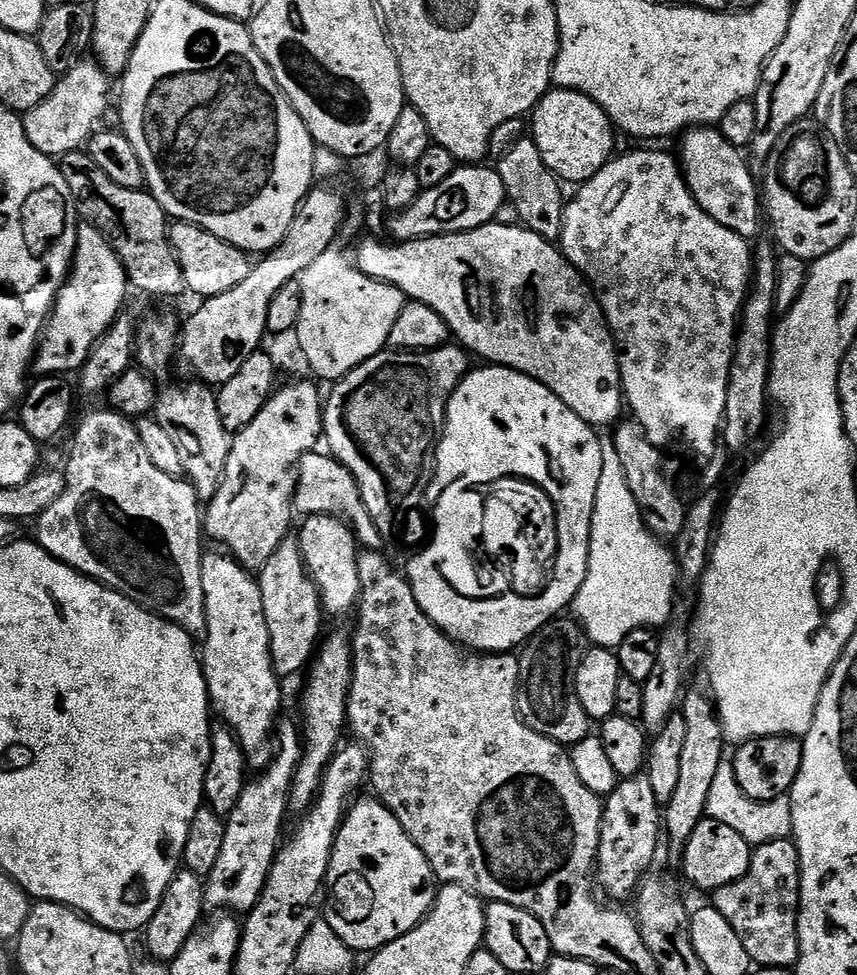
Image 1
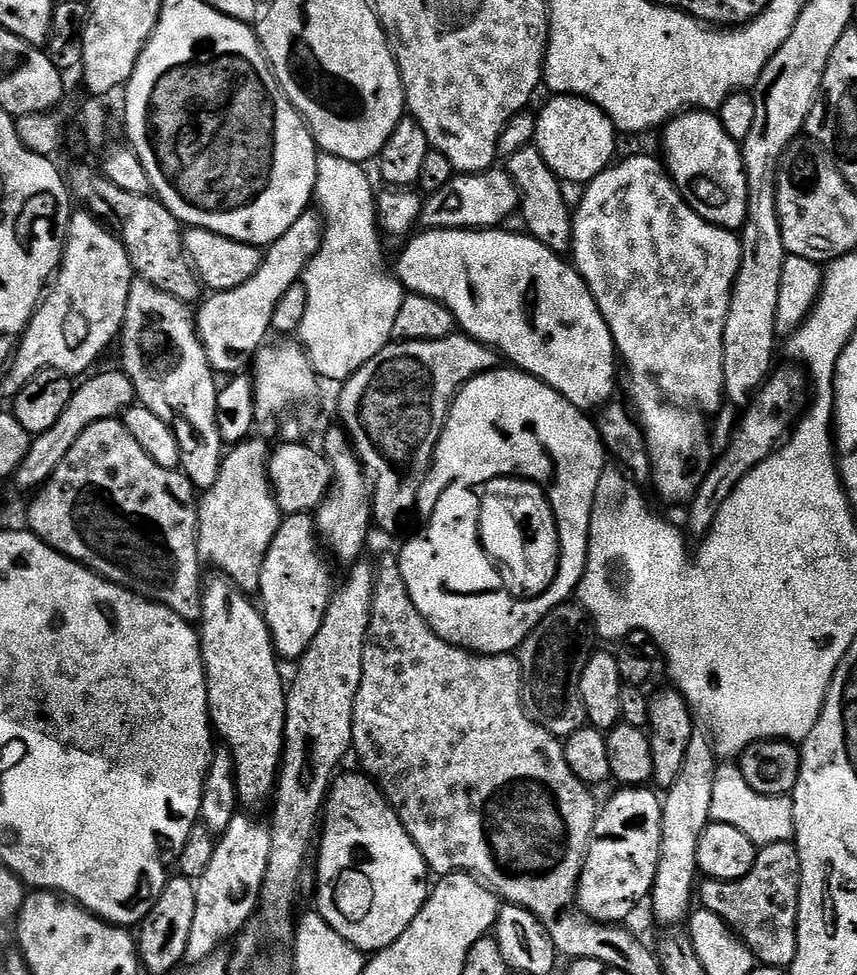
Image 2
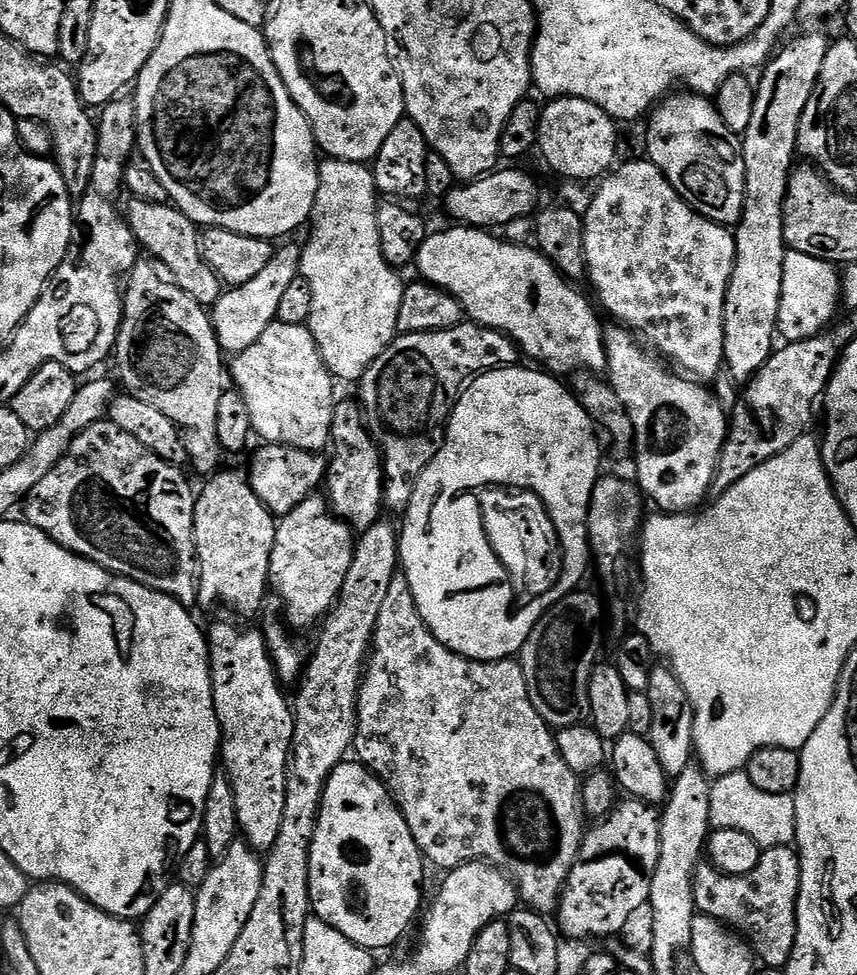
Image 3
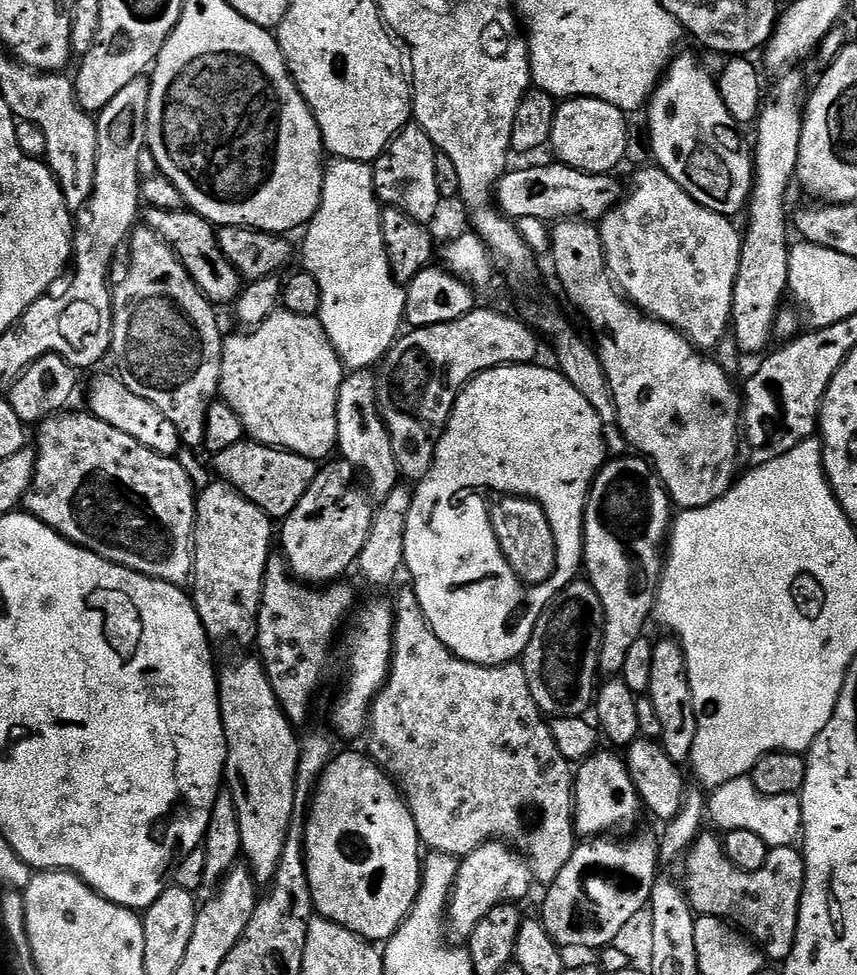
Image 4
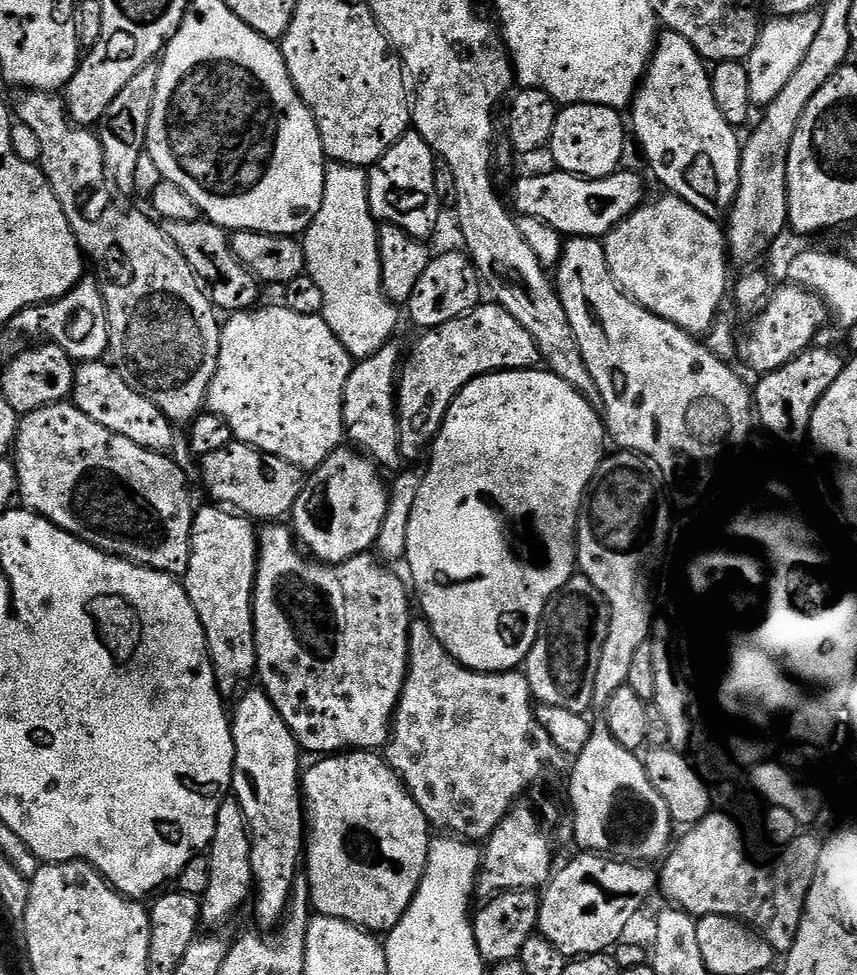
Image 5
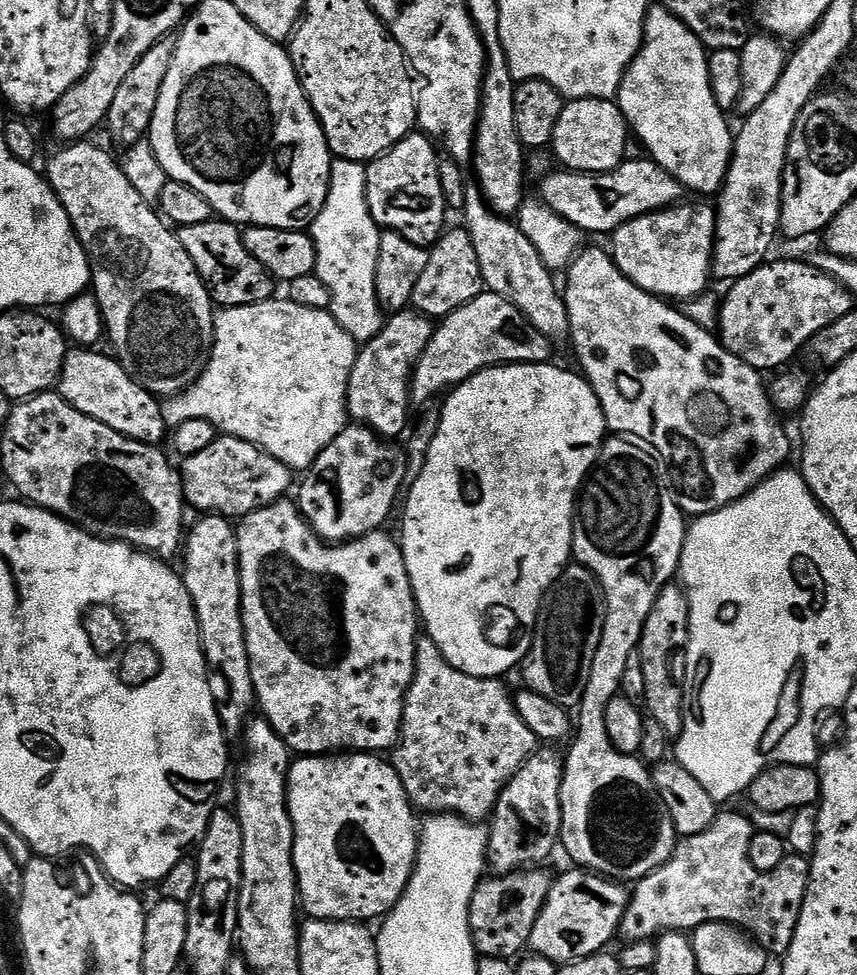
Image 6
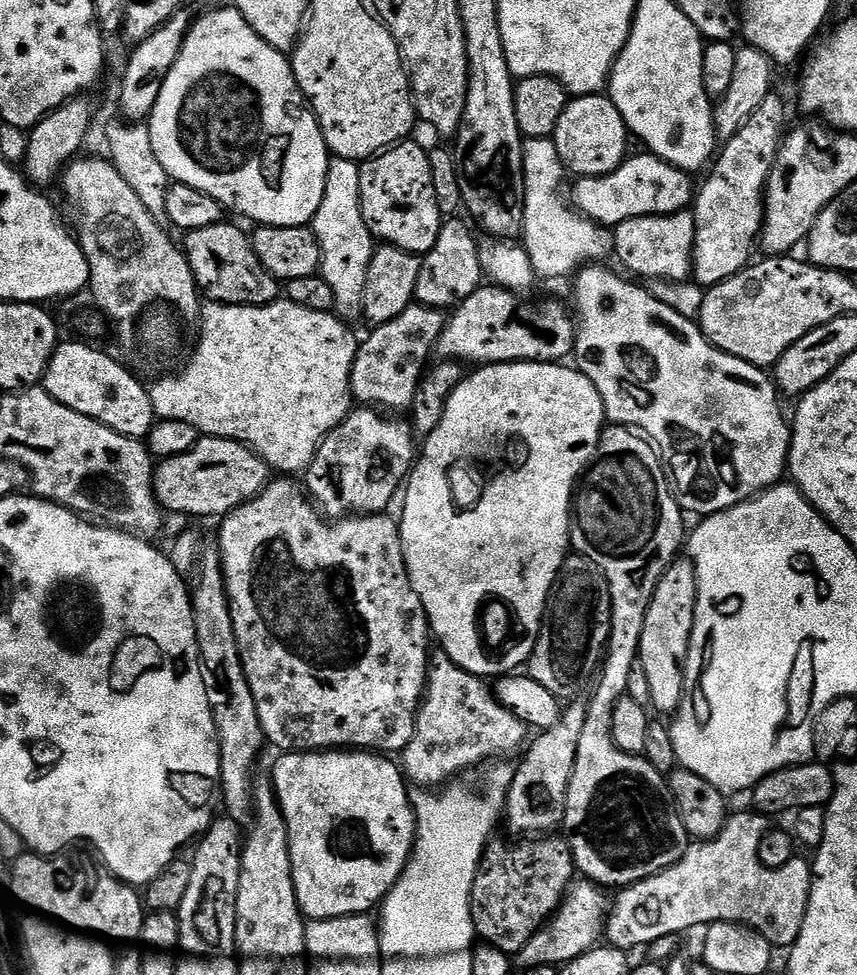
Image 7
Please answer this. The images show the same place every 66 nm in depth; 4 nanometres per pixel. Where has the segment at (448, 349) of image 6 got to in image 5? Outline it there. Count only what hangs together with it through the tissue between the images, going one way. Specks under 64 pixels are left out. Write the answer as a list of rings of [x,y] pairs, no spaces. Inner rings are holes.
[[[481,302],[475,308],[471,308],[465,316],[454,318],[437,328],[429,328],[421,336],[424,337],[413,346],[409,356],[407,353],[399,369],[395,395],[400,430],[400,455],[404,458],[410,456],[414,460],[423,452],[425,455],[426,449],[440,432],[440,423],[443,422],[448,407],[452,405],[452,400],[470,381],[484,375],[485,372],[530,368],[541,363],[538,346],[534,338],[530,338],[522,322],[518,322],[518,318],[511,316],[505,308],[495,302]]]

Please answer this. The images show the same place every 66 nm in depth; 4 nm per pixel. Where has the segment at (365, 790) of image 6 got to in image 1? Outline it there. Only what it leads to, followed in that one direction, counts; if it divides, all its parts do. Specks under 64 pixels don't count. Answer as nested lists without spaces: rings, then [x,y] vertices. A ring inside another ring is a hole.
[[[357,799],[349,807],[344,821],[340,823],[332,847],[326,881],[327,922],[334,930],[334,934],[338,934],[338,938],[342,938],[342,942],[346,942],[346,946],[356,954],[374,953],[394,942],[394,938],[402,938],[402,934],[414,930],[414,926],[422,923],[428,911],[432,909],[438,891],[438,881],[432,873],[430,862],[424,857],[422,850],[418,850],[410,834],[402,830],[398,818],[394,818],[394,814],[390,814],[388,807],[379,800],[364,799]]]

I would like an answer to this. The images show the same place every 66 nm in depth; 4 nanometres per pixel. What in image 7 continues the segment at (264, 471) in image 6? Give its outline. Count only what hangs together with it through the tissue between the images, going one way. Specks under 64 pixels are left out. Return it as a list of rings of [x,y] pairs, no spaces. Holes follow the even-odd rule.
[[[204,436],[186,454],[160,460],[154,468],[156,498],[169,513],[181,512],[184,516],[216,516],[223,518],[246,500],[253,500],[270,483],[270,469],[262,457],[247,444],[227,440],[221,436]]]

